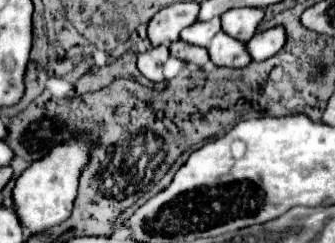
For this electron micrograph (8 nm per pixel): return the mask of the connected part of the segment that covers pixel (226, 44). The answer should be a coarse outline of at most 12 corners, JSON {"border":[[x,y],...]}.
{"border":[[218,33],[208,53],[214,65],[242,69],[250,63],[244,43]]}

